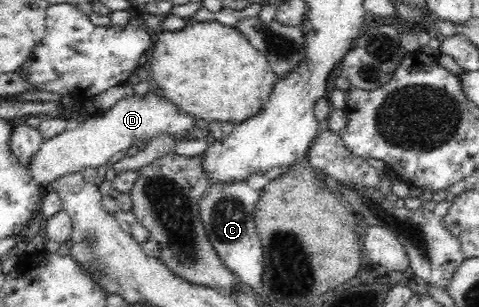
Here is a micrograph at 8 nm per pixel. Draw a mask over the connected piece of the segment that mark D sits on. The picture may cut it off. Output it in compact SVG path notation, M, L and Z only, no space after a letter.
M151 88L142 96L122 98L107 111L100 114L86 116L82 122L77 122L56 135L54 138L44 139L36 154L31 156L27 169L34 183L38 187L48 190L56 178L72 172L80 172L82 168L96 168L113 162L115 158L136 150L134 144L146 142L152 136L167 134L173 138L195 128L201 128L210 133L215 140L220 140L232 133L235 124L232 122L204 122L180 111L174 102L168 101L156 88Z

